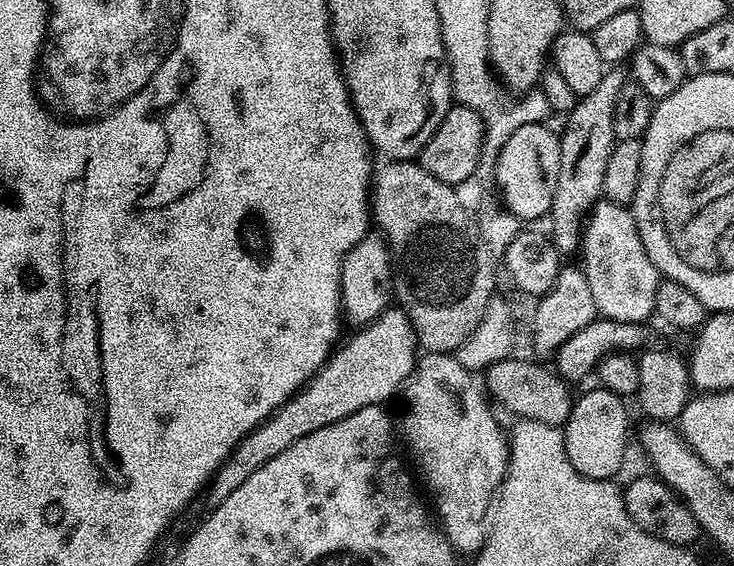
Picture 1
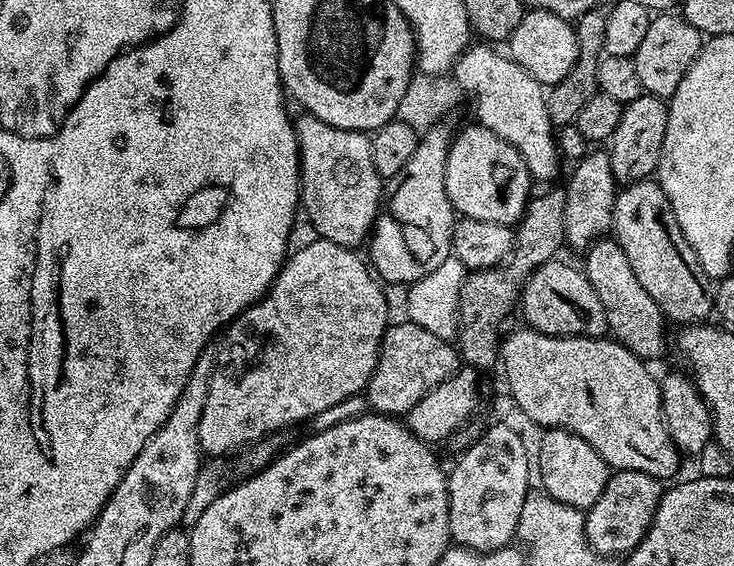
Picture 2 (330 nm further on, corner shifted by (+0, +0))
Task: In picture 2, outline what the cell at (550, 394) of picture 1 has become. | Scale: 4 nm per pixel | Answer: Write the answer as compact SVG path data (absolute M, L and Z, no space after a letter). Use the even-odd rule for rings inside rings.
M409 322L393 323L384 331L380 357L368 379L367 407L386 416L403 417L411 408L418 406L418 402L422 402L422 398L426 398L426 394L430 394L434 386L453 376L461 364L457 349L449 341L430 334L422 326Z

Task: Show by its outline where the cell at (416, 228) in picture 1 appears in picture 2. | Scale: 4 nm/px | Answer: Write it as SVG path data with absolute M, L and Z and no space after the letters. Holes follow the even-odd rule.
M307 114L297 115L294 127L300 153L300 204L303 215L304 212L308 215L316 231L313 233L319 239L359 249L371 237L386 195L385 181L378 170L374 170L371 135L342 130Z

